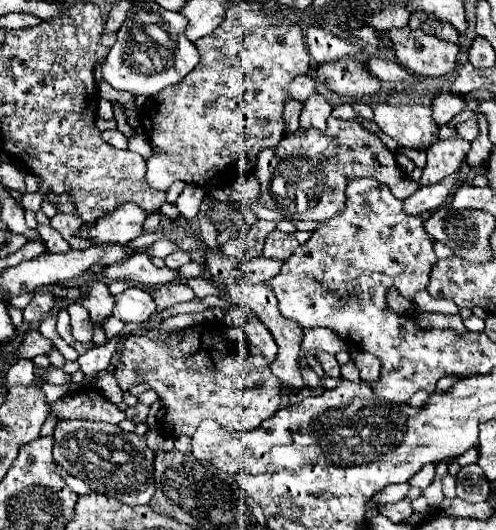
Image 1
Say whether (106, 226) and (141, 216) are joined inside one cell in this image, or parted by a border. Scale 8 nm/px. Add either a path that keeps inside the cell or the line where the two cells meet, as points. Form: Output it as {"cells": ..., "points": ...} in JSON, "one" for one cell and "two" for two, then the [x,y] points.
{"cells":"one","points":[[113,221]]}

